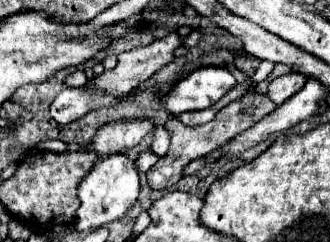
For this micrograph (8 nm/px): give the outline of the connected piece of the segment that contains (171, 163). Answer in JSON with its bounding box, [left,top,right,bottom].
[148,93,276,189]

